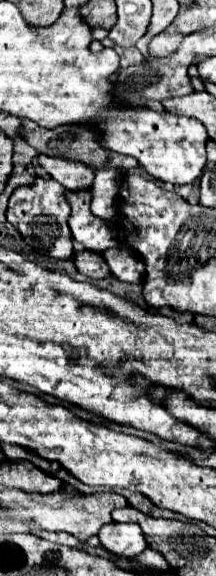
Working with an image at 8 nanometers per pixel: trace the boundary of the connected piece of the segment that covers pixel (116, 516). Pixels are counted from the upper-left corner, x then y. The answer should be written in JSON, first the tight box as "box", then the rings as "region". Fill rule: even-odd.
{"box":[111,506,145,526],"region":[[[125,506],[125,508],[119,508],[119,510],[113,510],[111,512],[113,520],[119,520],[119,522],[135,522],[139,526],[145,526],[145,514],[131,508],[131,506]]]}

